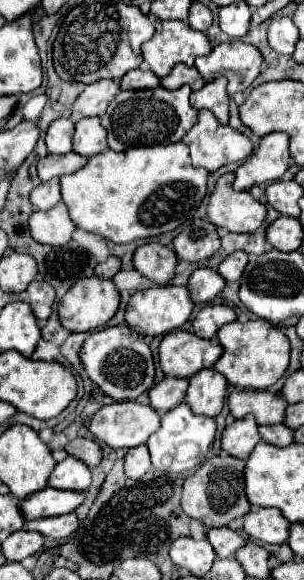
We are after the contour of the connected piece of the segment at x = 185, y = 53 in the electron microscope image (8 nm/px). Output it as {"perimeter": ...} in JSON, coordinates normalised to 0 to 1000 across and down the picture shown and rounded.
{"perimeter":[[[546,34],[533,38],[533,55],[513,55],[500,69],[487,69],[474,79],[467,79],[467,97],[474,103],[487,107],[493,121],[539,134],[546,128],[559,128],[559,121],[572,117],[572,110],[599,107],[599,110],[618,110],[618,114],[638,114],[638,103],[651,97],[678,97],[691,93],[697,86],[697,76],[691,69],[678,66],[671,55],[645,55],[625,48],[618,38],[599,38],[599,34]]]}

